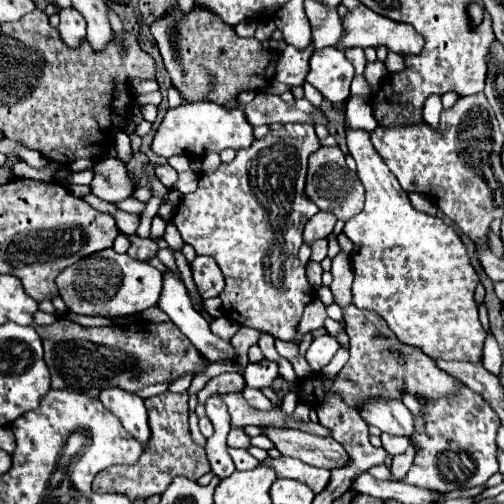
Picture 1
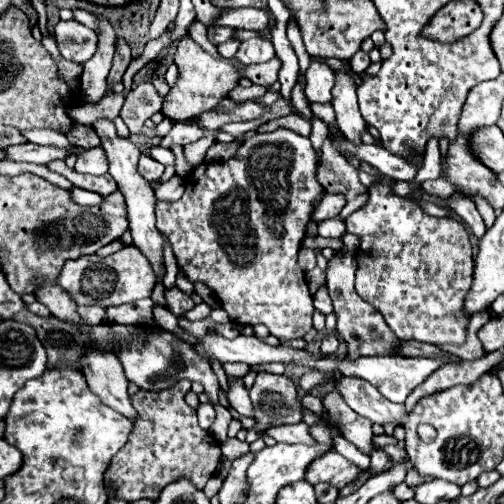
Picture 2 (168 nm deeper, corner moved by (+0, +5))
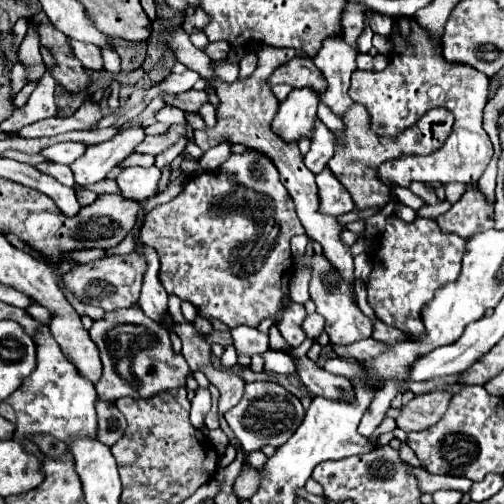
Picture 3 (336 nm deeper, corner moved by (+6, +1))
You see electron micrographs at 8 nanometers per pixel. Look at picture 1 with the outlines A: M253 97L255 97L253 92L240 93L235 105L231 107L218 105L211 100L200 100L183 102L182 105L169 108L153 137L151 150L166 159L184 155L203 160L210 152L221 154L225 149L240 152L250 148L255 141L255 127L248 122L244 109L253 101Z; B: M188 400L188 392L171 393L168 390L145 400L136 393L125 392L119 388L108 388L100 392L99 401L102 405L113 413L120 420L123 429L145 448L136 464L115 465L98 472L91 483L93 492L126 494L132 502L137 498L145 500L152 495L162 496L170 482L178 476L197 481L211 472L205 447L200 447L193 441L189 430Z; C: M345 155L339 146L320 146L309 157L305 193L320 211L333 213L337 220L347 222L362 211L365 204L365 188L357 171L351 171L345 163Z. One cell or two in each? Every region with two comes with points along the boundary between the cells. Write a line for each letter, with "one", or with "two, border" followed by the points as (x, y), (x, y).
A: one
B: two, border (144, 400), (143, 404), (146, 409), (150, 430), (150, 439), (145, 446)
C: one

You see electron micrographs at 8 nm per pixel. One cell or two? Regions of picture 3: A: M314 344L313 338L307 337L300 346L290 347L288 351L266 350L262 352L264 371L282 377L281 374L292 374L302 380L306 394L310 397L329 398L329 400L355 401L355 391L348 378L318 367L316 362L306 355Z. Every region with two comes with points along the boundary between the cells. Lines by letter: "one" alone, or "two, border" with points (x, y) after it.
A: two, border (286, 352), (296, 358), (296, 376)

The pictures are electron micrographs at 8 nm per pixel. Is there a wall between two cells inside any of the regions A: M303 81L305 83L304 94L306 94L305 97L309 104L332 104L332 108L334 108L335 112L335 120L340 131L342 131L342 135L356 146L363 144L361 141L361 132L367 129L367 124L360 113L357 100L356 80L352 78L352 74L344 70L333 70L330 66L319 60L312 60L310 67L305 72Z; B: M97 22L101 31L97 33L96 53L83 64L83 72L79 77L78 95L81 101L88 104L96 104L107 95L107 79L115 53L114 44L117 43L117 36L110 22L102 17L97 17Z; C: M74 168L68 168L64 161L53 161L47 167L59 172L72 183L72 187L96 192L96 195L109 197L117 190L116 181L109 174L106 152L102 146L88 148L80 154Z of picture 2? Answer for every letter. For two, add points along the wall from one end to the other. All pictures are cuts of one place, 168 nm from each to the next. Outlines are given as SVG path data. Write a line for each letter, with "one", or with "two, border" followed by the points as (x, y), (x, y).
A: two, border (335, 70), (332, 87), (329, 103)
B: one
C: two, border (72, 169), (85, 174), (101, 175), (108, 173)

